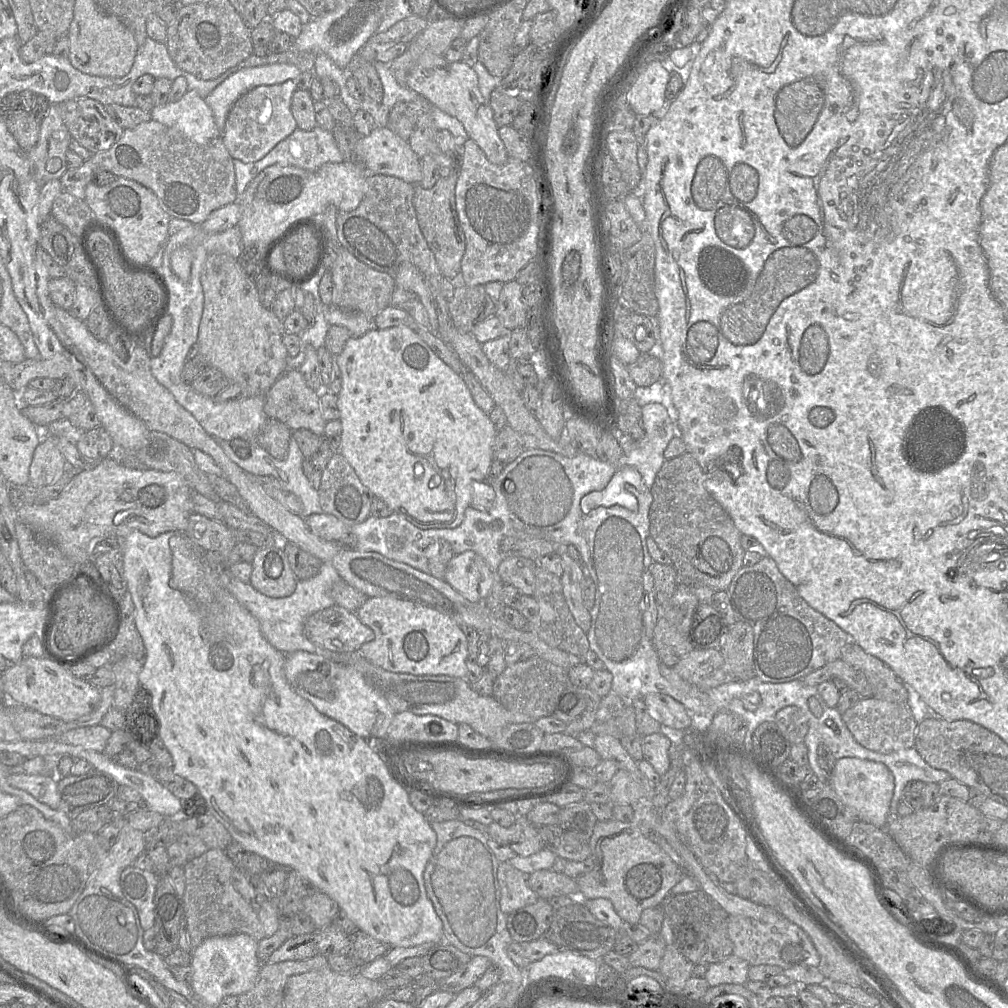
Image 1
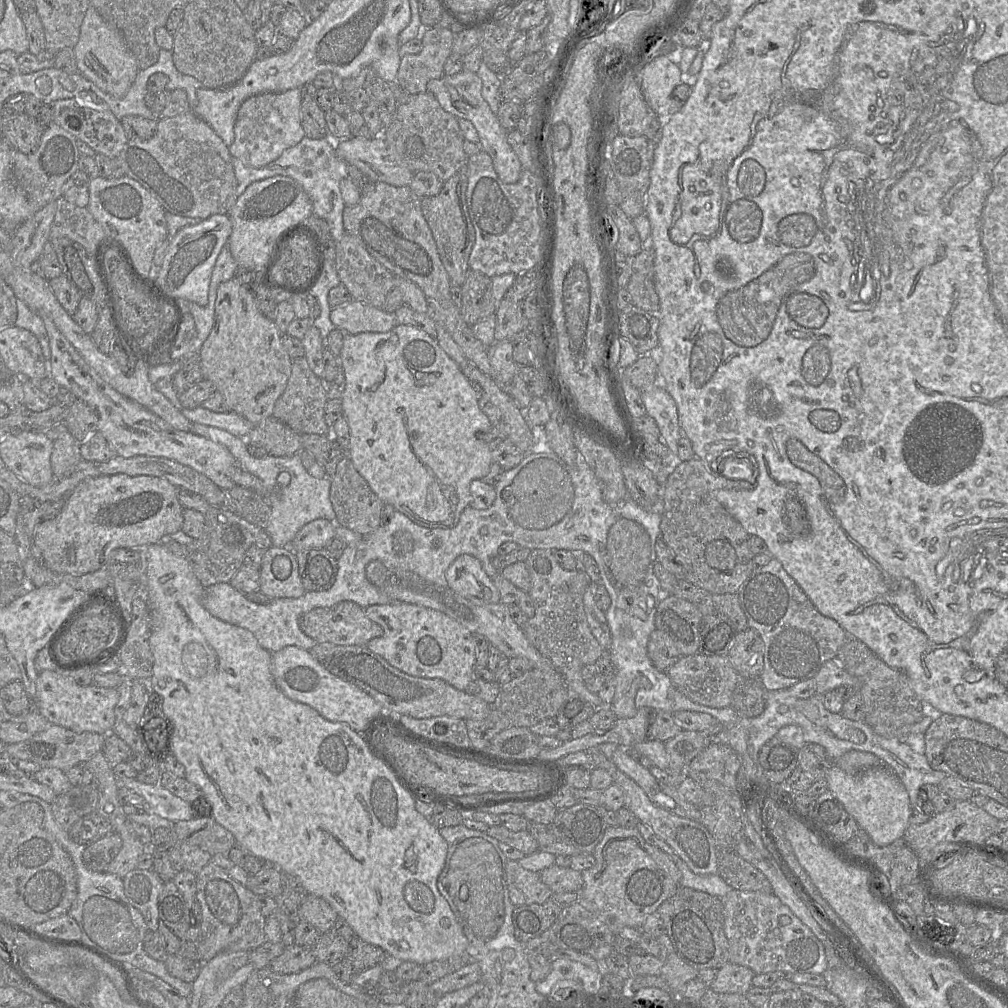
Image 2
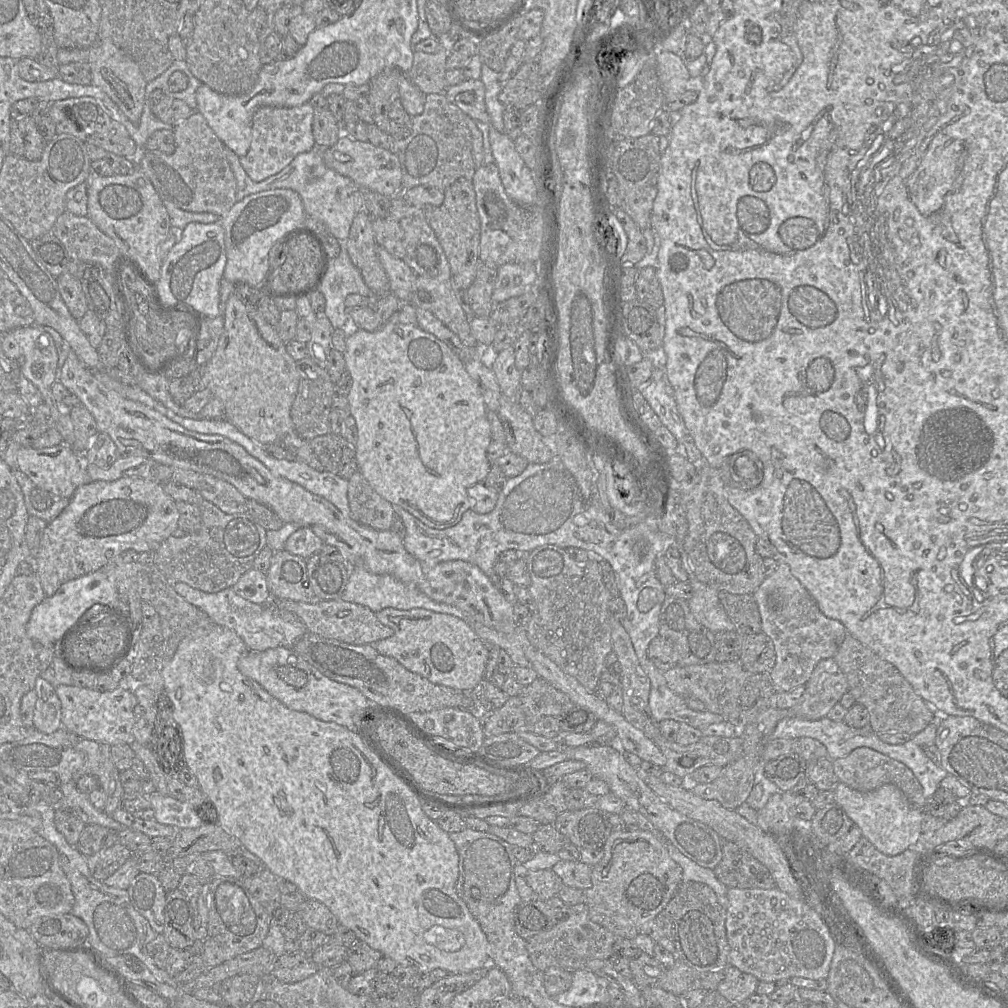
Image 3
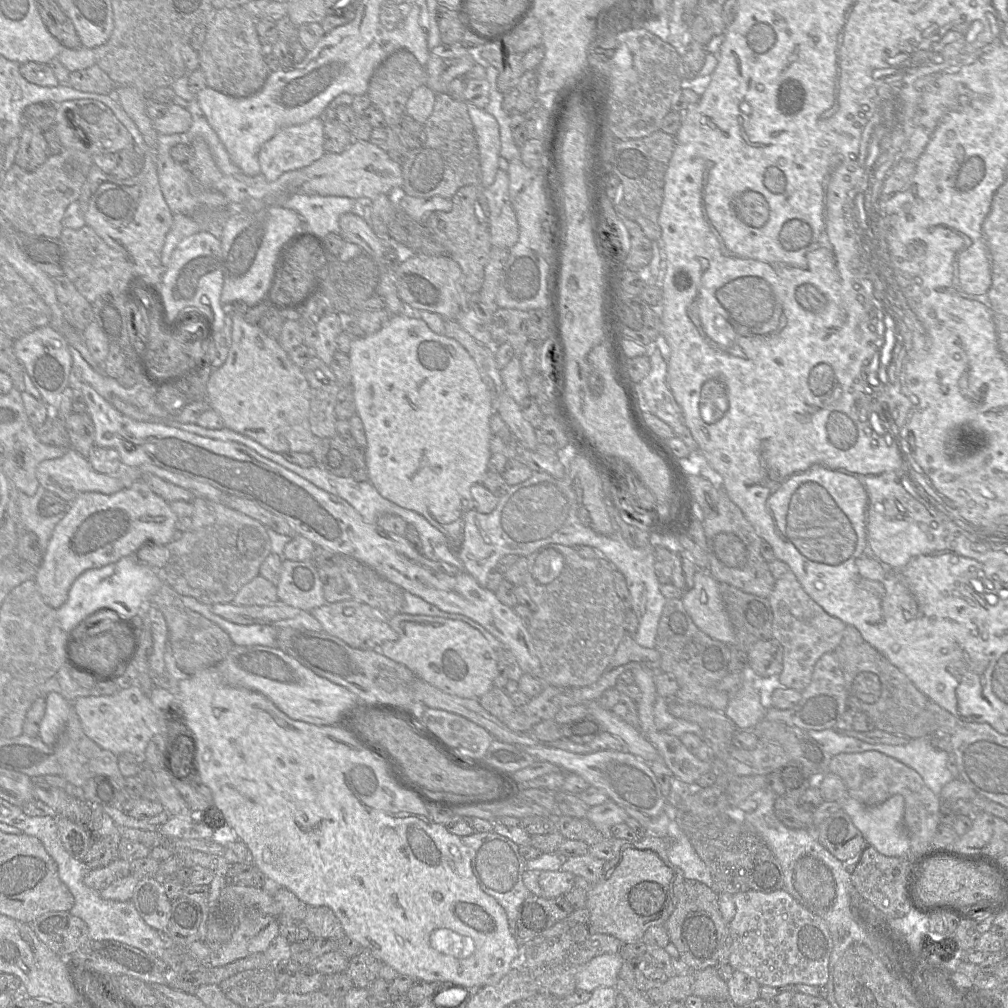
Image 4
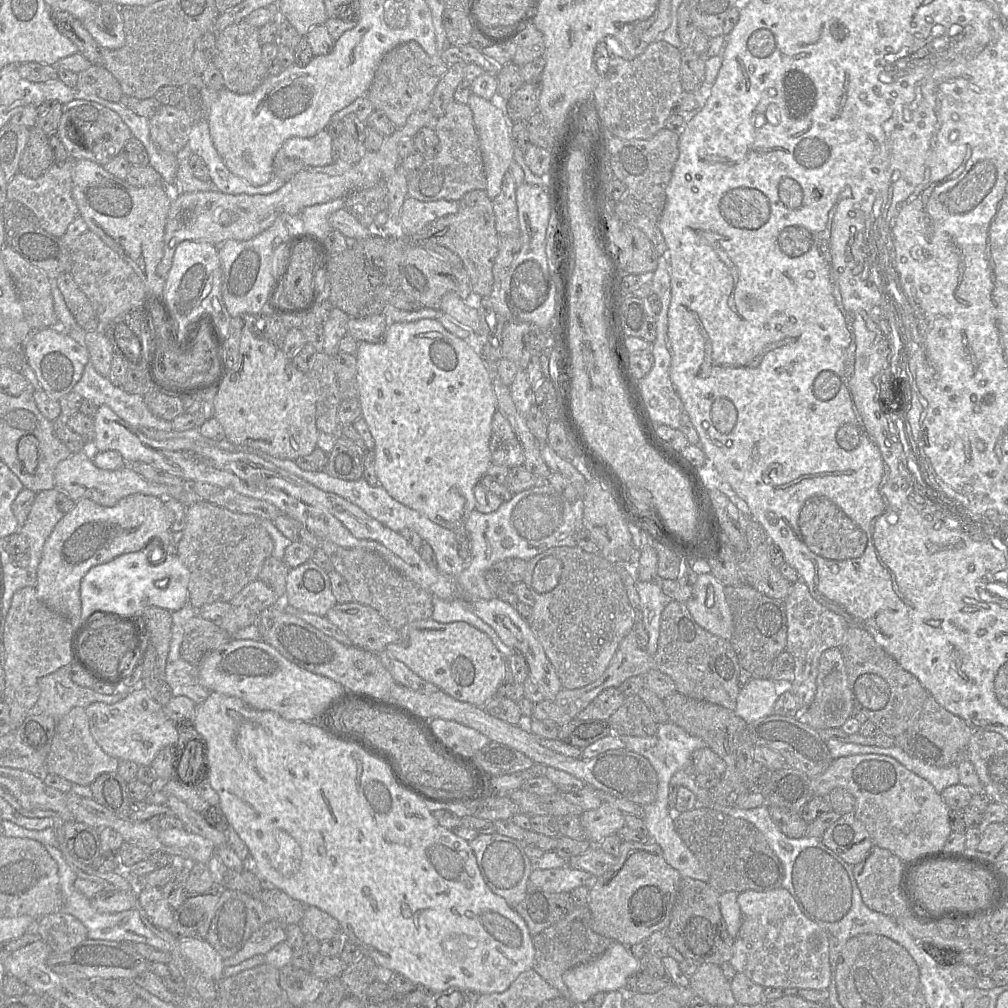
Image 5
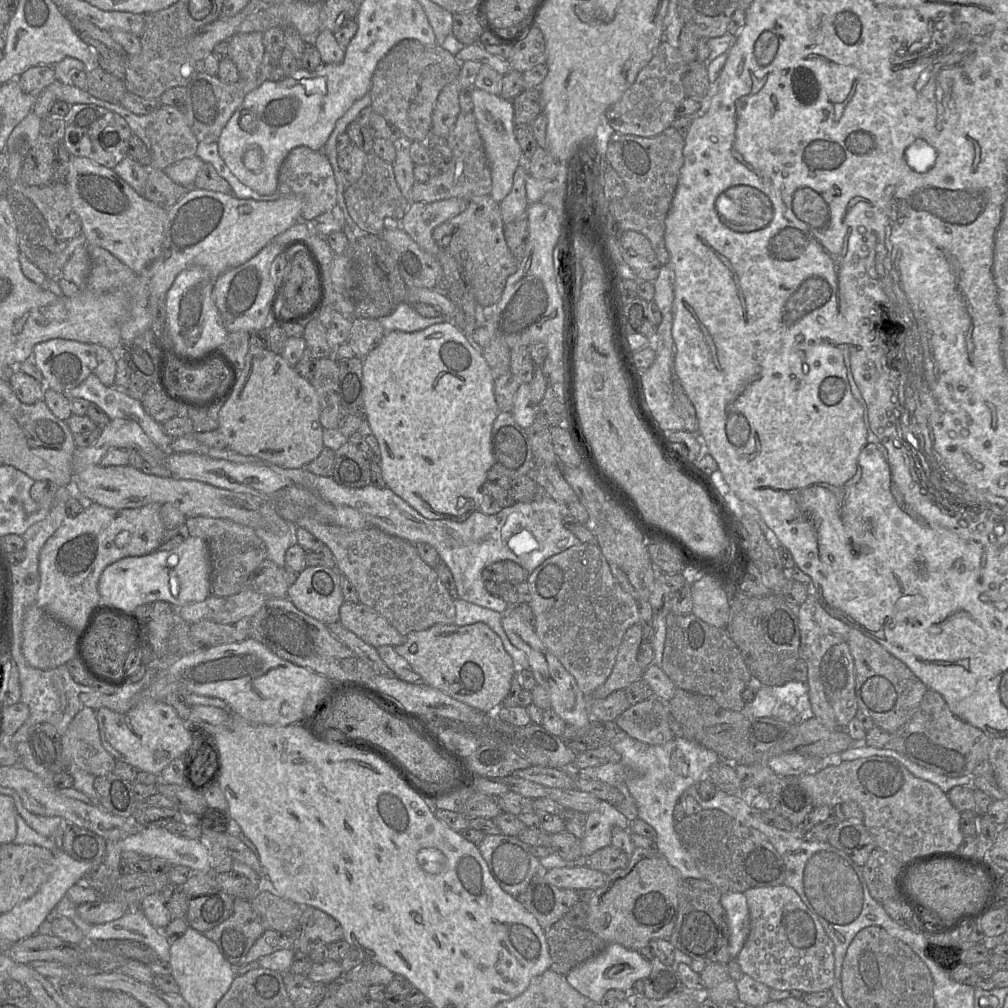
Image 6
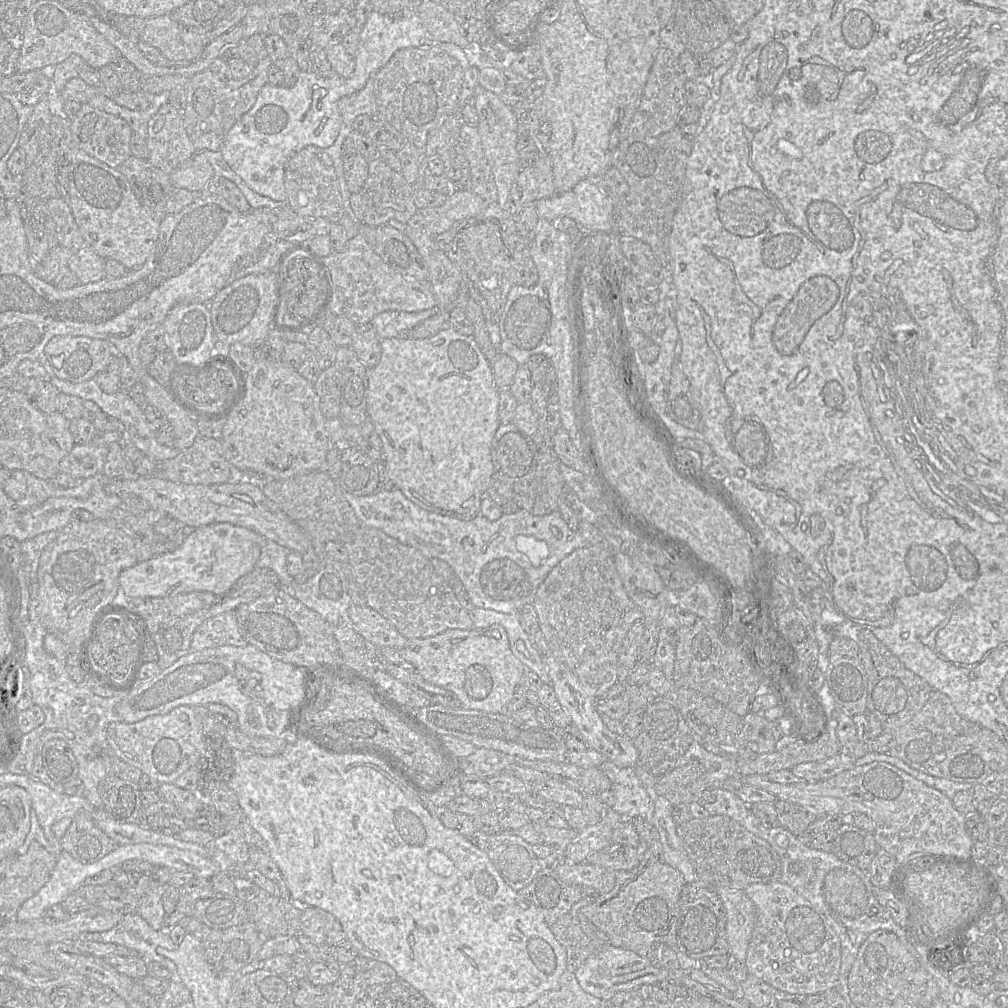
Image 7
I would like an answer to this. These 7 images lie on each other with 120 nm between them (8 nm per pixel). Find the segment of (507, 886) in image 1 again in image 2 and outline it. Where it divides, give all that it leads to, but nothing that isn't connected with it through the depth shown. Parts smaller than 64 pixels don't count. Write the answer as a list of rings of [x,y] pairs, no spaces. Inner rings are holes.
[[[508,860],[506,880],[509,898],[514,906],[544,903],[553,895],[541,880],[540,873],[523,868],[518,861]]]

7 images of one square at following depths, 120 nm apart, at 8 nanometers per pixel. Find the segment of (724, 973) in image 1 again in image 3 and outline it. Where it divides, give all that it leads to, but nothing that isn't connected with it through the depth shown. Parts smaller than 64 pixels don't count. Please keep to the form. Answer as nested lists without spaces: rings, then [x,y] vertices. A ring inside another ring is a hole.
[[[727,965],[725,977],[717,985],[716,991],[729,1001],[744,1002],[749,996],[756,993],[758,982],[753,975],[742,972],[732,965]]]

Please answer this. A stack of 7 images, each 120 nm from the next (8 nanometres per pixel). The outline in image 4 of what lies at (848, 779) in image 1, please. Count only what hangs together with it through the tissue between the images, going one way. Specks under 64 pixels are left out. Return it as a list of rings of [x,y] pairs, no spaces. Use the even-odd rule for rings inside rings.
[[[895,794],[876,806],[866,806],[848,797],[841,803],[841,809],[851,818],[865,842],[880,854],[887,857],[908,857],[910,855],[909,837],[904,823],[904,799],[900,794]]]

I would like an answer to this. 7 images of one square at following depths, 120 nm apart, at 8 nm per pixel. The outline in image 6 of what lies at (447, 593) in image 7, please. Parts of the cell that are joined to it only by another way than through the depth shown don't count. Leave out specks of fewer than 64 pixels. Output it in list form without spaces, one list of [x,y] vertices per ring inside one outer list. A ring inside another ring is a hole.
[[[309,517],[293,524],[310,532],[331,550],[338,572],[344,574],[355,587],[360,603],[380,613],[401,635],[407,636],[410,632],[426,630],[436,624],[454,623],[454,598],[434,568],[419,556],[415,544],[376,527],[351,530],[322,524]]]

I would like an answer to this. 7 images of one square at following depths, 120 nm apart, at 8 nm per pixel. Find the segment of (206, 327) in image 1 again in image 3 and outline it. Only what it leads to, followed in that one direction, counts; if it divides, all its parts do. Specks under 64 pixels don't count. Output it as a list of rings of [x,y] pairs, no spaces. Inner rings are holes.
[[[232,294],[225,306],[224,330],[217,349],[203,366],[202,387],[210,390],[225,409],[225,417],[230,424],[259,445],[282,444],[286,435],[295,431],[290,411],[295,399],[299,373],[296,361],[288,354],[285,343],[279,338],[276,328],[268,324],[259,313],[256,305],[245,304]]]

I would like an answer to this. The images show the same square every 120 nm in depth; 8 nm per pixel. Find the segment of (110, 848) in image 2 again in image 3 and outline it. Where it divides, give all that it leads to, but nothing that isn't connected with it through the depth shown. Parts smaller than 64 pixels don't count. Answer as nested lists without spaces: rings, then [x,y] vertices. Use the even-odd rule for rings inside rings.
[[[121,843],[87,857],[88,869],[92,876],[104,881],[118,870],[133,855]]]

